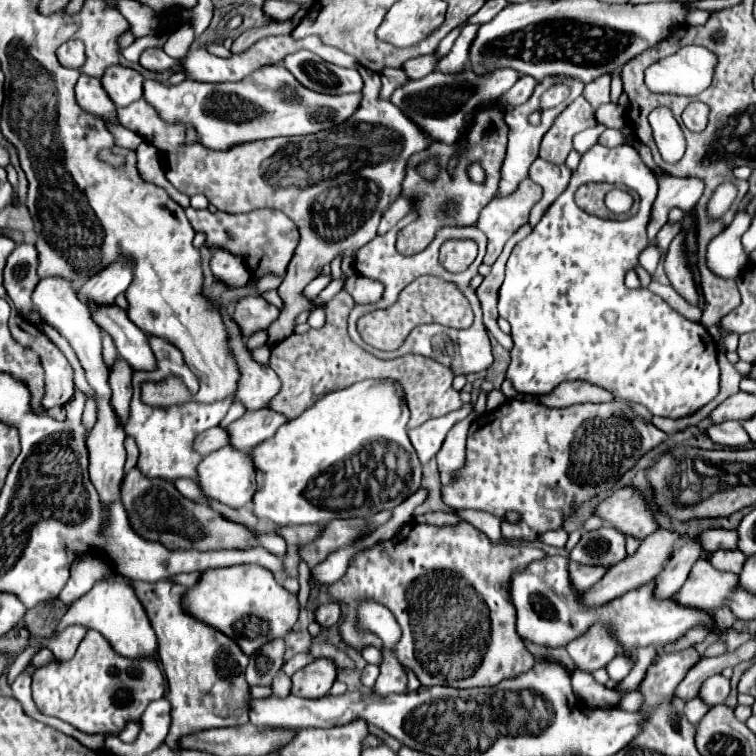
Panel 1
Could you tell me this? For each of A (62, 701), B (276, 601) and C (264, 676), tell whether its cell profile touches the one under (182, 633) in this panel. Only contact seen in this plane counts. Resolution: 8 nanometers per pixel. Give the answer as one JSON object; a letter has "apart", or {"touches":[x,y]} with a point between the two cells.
{"A":{"touches":[164,679]},"B":{"touches":[211,625]},"C":{"touches":[245,671]}}

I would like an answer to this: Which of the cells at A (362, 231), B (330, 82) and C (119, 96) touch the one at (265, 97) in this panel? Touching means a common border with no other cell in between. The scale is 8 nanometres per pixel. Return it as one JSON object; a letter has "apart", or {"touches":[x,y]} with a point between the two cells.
{"A":{"touches":[283,135]},"B":{"touches":[316,90]},"C":{"touches":[142,88]}}

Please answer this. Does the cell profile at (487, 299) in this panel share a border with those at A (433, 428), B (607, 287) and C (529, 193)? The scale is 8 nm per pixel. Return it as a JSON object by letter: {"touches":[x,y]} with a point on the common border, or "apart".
{"A":"apart","B":{"touches":[504,272]},"C":{"touches":[507,241]}}

